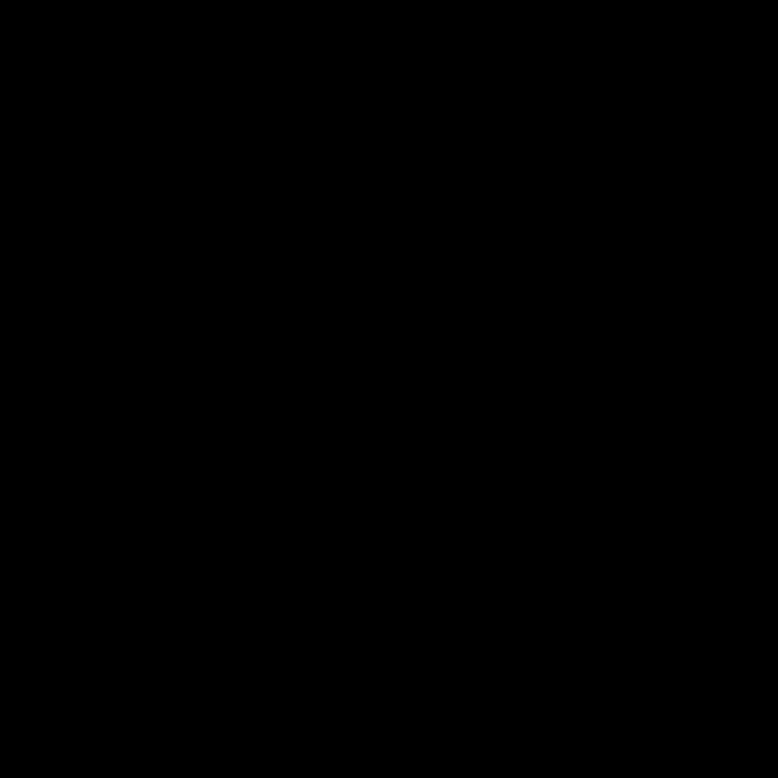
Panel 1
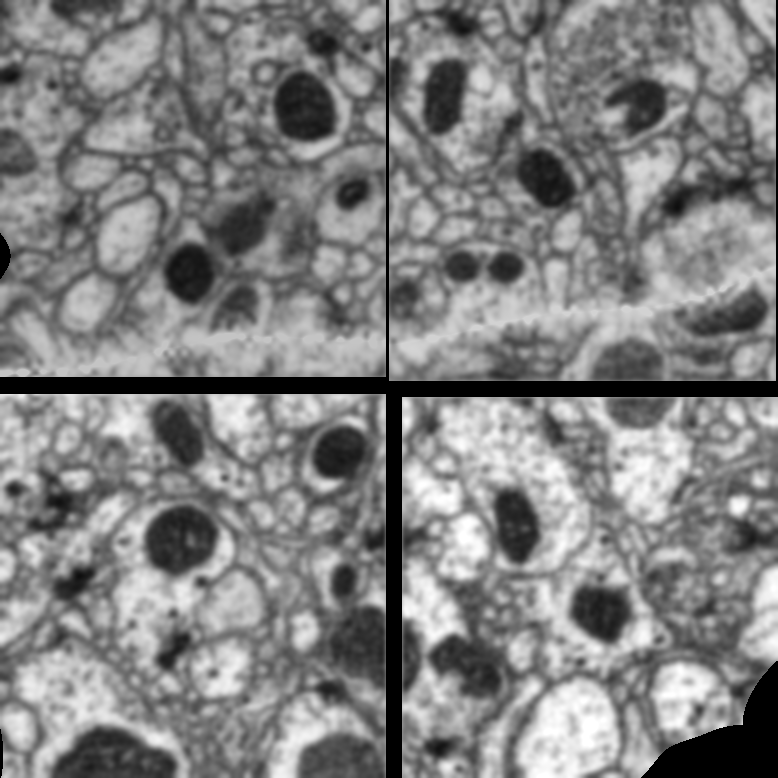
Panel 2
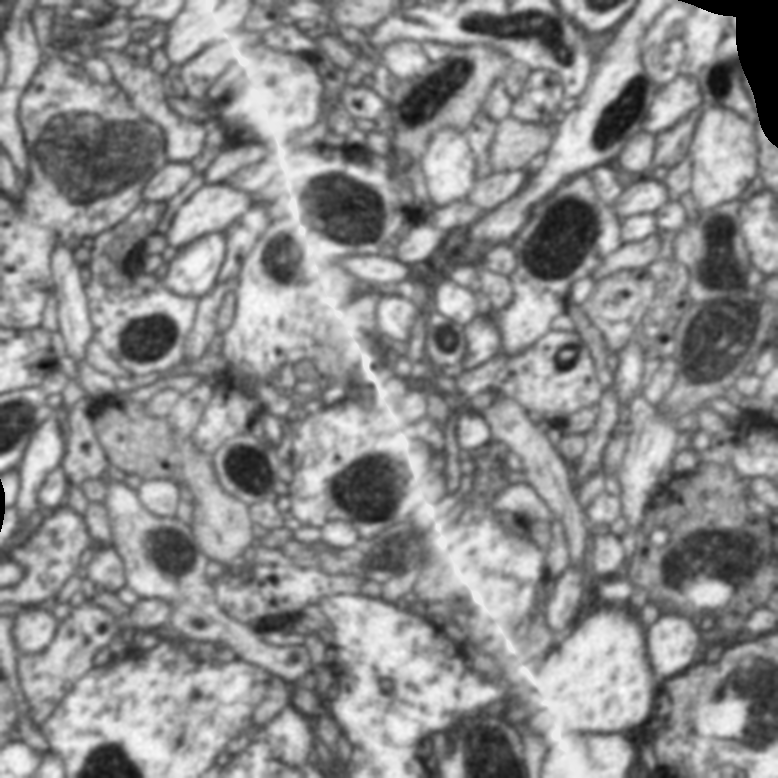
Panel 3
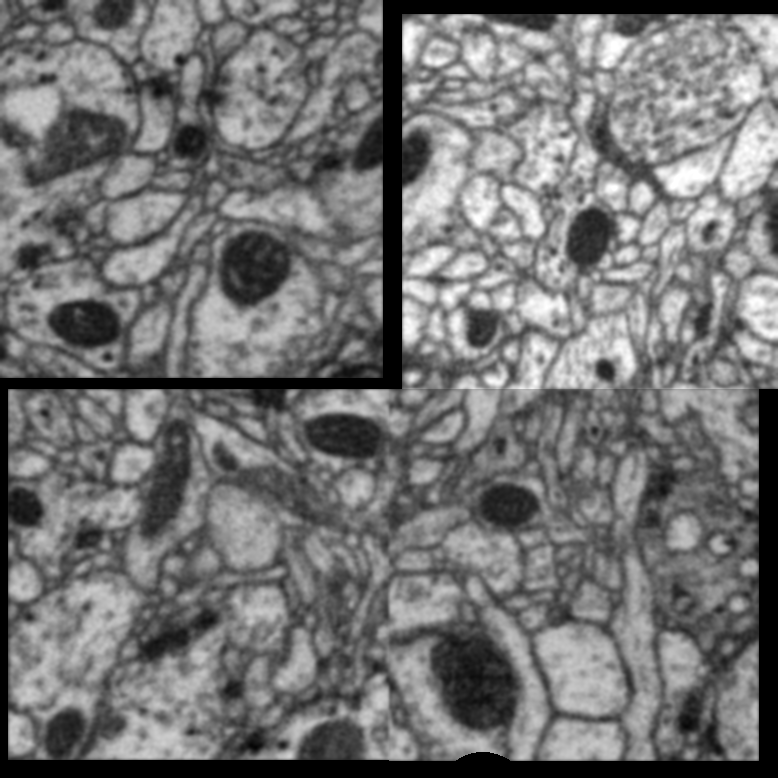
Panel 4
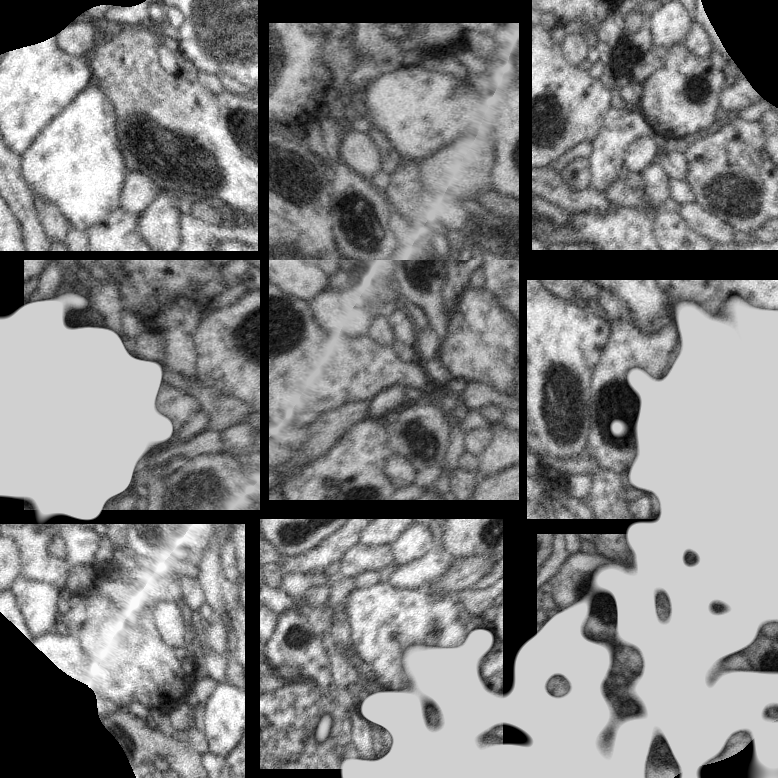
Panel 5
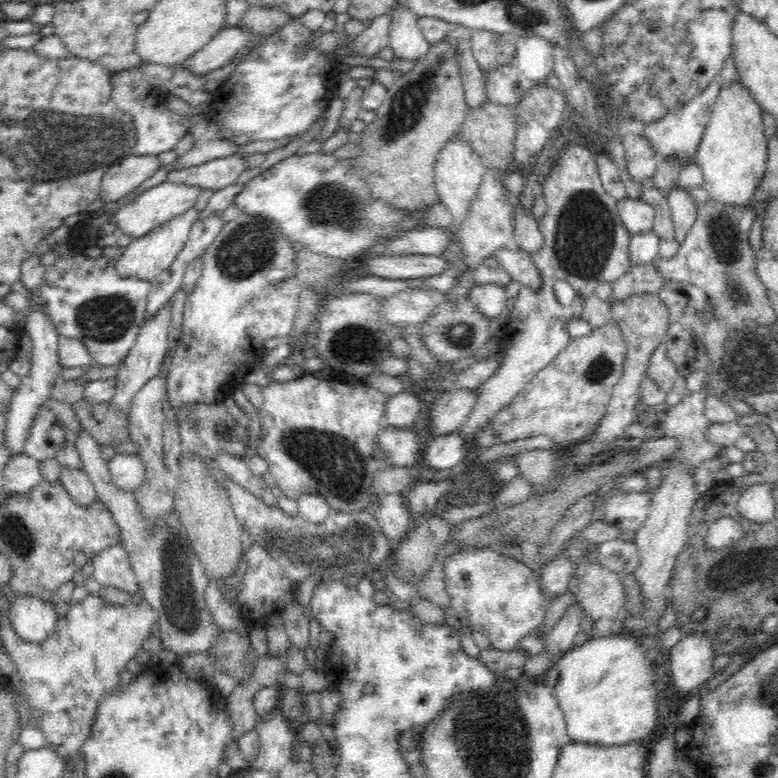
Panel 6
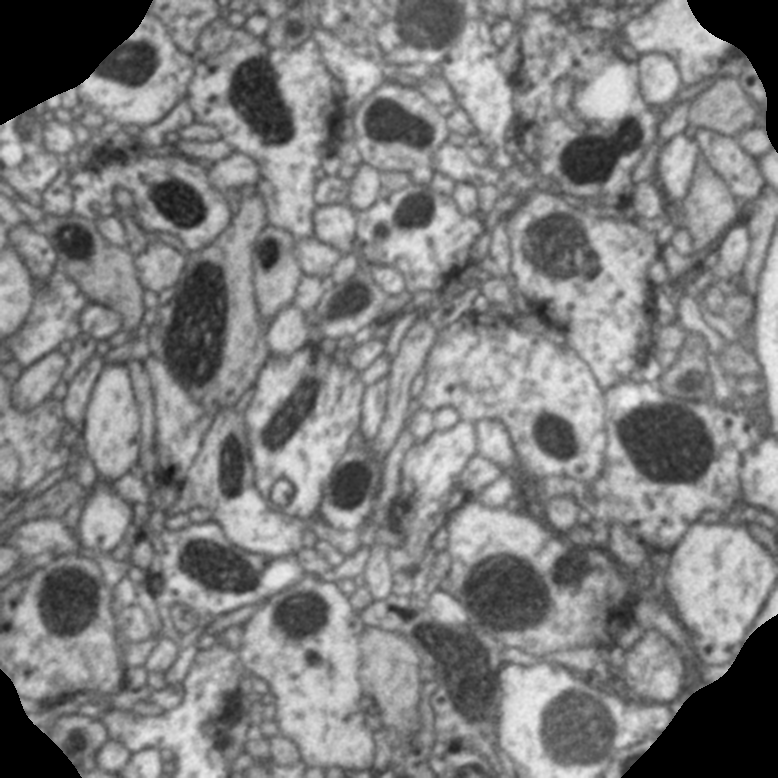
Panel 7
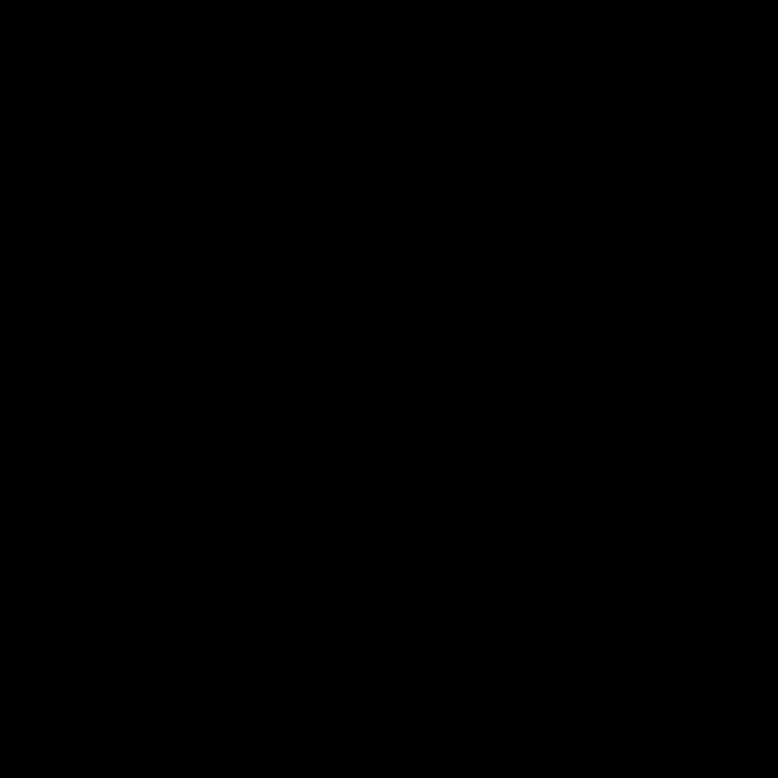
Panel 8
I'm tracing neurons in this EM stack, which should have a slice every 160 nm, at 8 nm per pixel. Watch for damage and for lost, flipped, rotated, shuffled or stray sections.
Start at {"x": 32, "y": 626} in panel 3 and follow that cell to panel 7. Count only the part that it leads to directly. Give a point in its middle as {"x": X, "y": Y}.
{"x": 143, "y": 766}

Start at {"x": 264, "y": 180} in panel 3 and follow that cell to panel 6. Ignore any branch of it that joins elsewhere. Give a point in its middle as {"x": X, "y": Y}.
{"x": 222, "y": 173}

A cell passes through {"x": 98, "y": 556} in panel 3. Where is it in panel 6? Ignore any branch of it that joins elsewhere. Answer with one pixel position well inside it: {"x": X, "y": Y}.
{"x": 114, "y": 567}

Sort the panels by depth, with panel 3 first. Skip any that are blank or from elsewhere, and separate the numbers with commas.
3, 6, 4, 5, 2, 7

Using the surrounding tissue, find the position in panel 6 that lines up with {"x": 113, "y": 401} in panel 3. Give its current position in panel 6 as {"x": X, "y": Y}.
{"x": 82, "y": 380}

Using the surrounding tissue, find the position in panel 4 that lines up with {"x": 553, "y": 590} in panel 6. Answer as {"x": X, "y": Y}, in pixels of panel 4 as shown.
{"x": 542, "y": 562}

